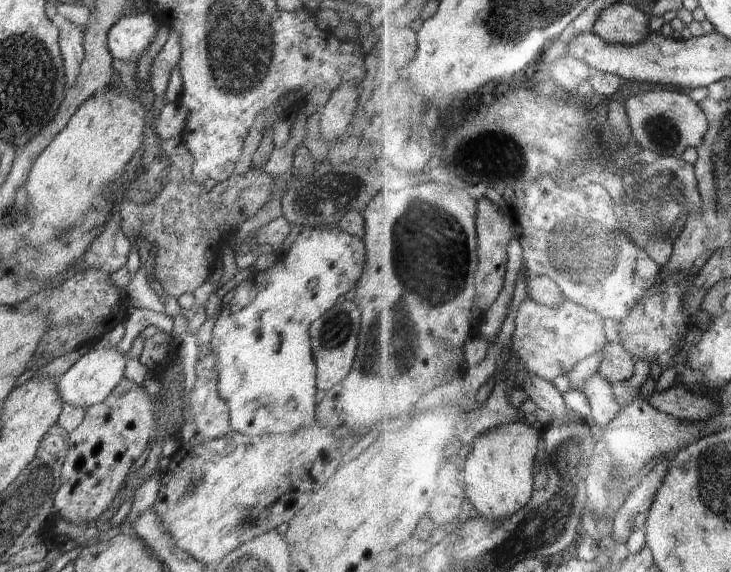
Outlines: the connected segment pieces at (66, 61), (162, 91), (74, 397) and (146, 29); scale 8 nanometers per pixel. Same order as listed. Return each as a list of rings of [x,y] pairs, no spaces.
[[[61,15],[55,16],[54,23],[59,28],[59,45],[63,56],[63,66],[65,72],[65,86],[70,88],[75,82],[80,72],[80,62],[84,58],[84,28],[72,24],[70,20]]]
[[[175,28],[169,31],[170,35],[166,44],[153,60],[150,68],[150,78],[145,86],[151,88],[158,98],[165,96],[171,72],[175,66],[178,66],[182,52],[180,34],[176,32]]]
[[[95,347],[88,351],[80,360],[74,362],[74,366],[62,374],[56,381],[58,394],[62,402],[74,406],[74,408],[87,409],[89,406],[104,402],[108,395],[120,384],[124,374],[126,358],[120,354],[118,348],[100,348]]]
[[[148,10],[144,14],[130,14],[111,25],[107,46],[114,60],[136,63],[140,54],[154,42],[158,22]]]

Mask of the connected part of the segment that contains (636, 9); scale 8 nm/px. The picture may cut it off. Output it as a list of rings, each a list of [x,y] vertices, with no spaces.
[[[618,2],[600,12],[595,31],[616,44],[640,44],[652,32],[651,19],[637,4]]]

